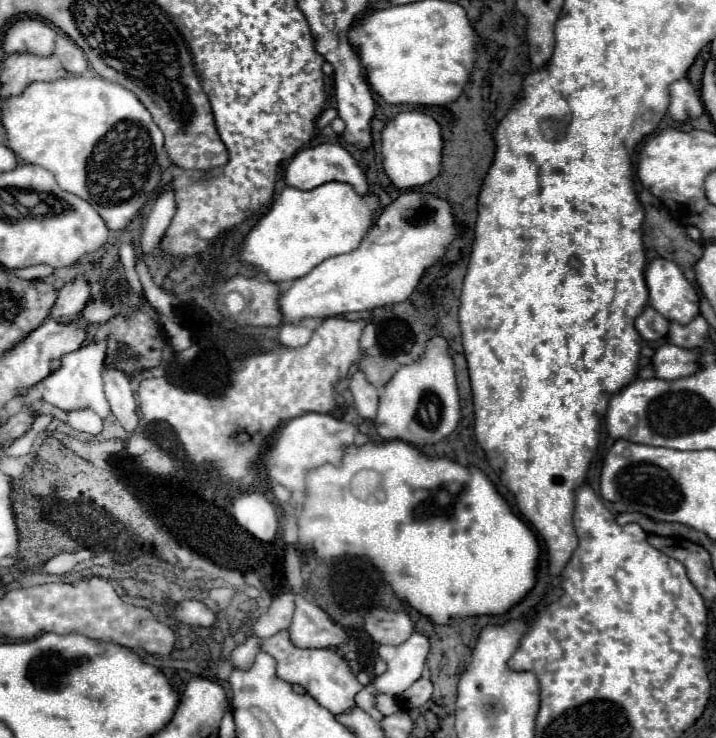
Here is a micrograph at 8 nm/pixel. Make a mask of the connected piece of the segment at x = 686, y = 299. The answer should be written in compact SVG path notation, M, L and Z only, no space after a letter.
M654 259L646 269L650 305L668 321L688 325L700 315L700 297L680 267L668 259Z

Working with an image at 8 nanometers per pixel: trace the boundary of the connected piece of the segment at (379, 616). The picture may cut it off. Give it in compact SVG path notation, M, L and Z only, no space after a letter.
M386 609L370 611L366 615L364 629L380 645L400 645L414 633L412 621L406 613L386 611Z

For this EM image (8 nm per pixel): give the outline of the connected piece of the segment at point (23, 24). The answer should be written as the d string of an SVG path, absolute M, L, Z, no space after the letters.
M26 17L8 27L2 39L2 49L4 53L34 51L36 55L50 55L54 51L54 37L56 29L52 25L36 17Z

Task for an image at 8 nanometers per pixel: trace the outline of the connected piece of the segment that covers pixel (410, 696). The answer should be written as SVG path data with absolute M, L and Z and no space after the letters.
M418 679L418 683L414 683L414 687L410 687L410 691L406 691L406 695L402 695L402 703L408 709L416 709L420 705L424 705L428 699L432 697L432 683L430 679Z

